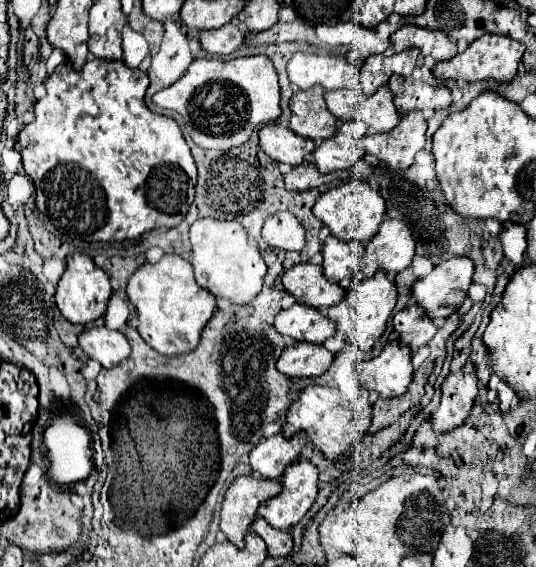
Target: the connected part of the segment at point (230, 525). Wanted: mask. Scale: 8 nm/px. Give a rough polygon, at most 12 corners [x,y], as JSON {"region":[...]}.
{"region":[[236,477],[224,495],[220,529],[242,547],[258,505],[280,481]]}

